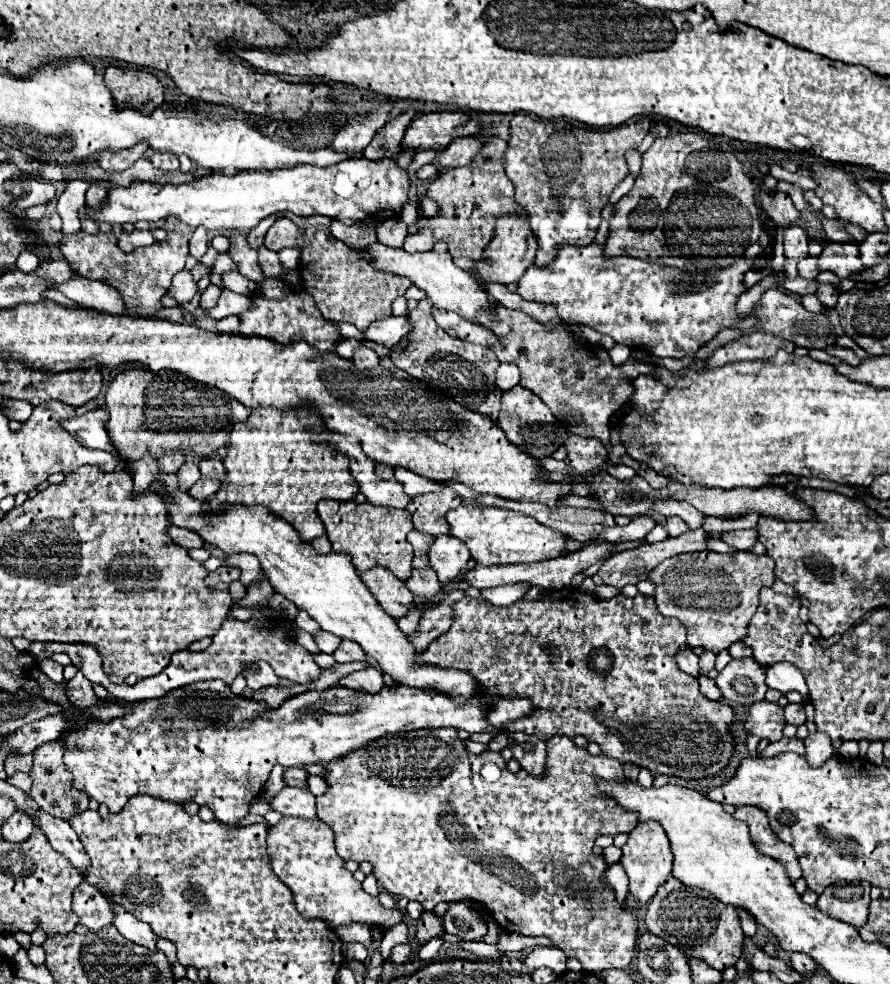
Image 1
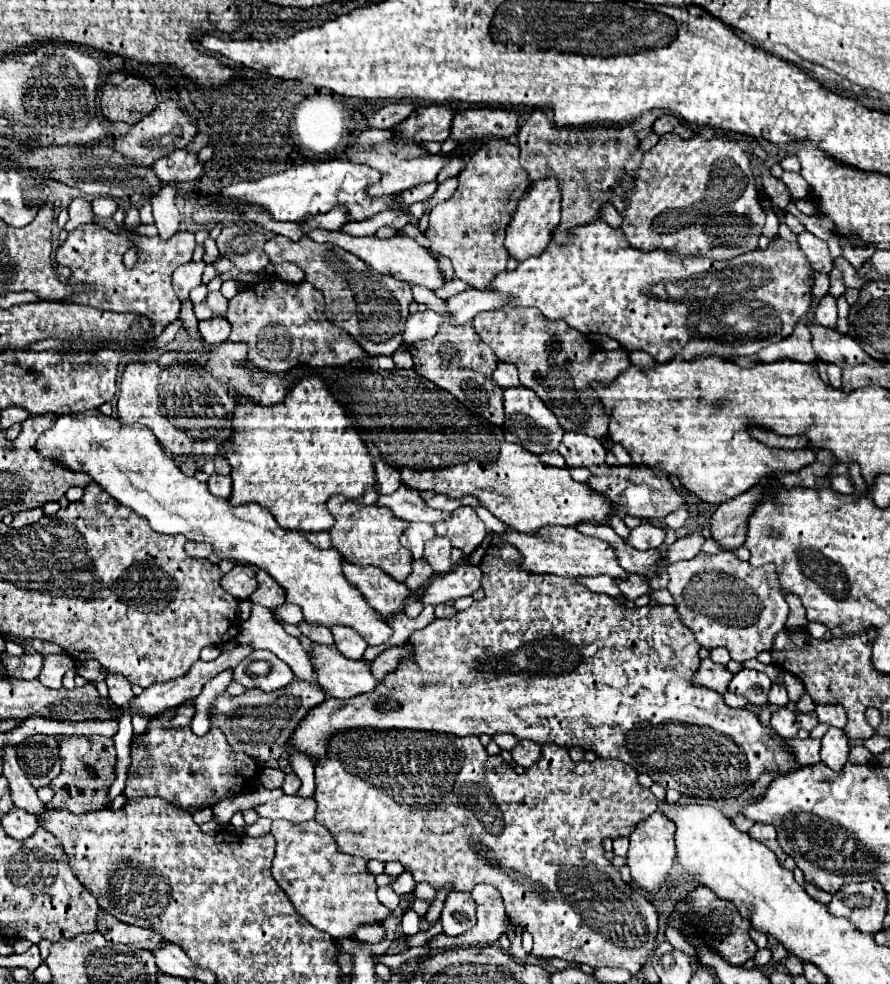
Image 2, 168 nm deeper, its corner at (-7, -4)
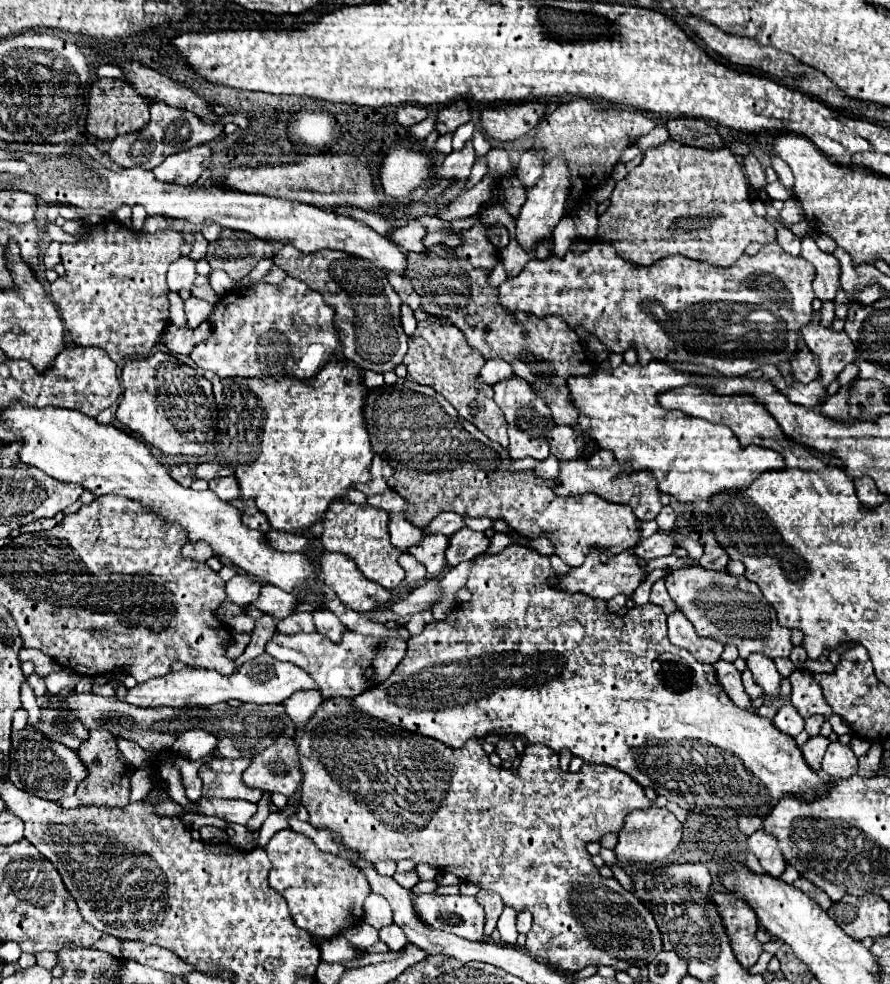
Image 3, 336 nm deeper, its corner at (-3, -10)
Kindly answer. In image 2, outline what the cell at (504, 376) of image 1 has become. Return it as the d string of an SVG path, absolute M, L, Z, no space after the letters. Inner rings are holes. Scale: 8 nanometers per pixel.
M499 362L499 364L497 364L497 370L493 372L493 380L495 380L501 388L517 388L517 386L519 386L517 366L515 366L515 364L507 364L507 362Z

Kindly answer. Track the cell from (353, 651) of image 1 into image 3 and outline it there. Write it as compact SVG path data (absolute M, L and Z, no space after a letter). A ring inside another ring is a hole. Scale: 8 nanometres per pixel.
M315 610L313 612L313 622L315 622L315 628L319 634L327 636L329 640L333 642L339 642L343 632L347 632L347 628L339 622L339 618L331 612L331 610Z

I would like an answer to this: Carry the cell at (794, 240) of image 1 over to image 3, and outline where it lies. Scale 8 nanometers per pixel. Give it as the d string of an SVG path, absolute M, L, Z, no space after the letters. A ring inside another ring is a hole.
M805 236L801 240L801 256L811 262L817 270L817 276L813 280L813 290L815 296L823 302L827 300L835 300L835 294L839 290L839 276L841 276L841 266L839 260L833 254L827 254L823 250L819 250L819 246L815 244L815 240L811 236Z

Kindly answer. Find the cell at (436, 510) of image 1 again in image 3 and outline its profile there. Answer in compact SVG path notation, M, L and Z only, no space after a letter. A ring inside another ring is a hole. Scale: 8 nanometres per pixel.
M461 528L457 534L453 534L453 540L449 540L445 558L449 566L457 566L459 562L465 562L483 554L487 548L489 548L489 538L483 532Z

